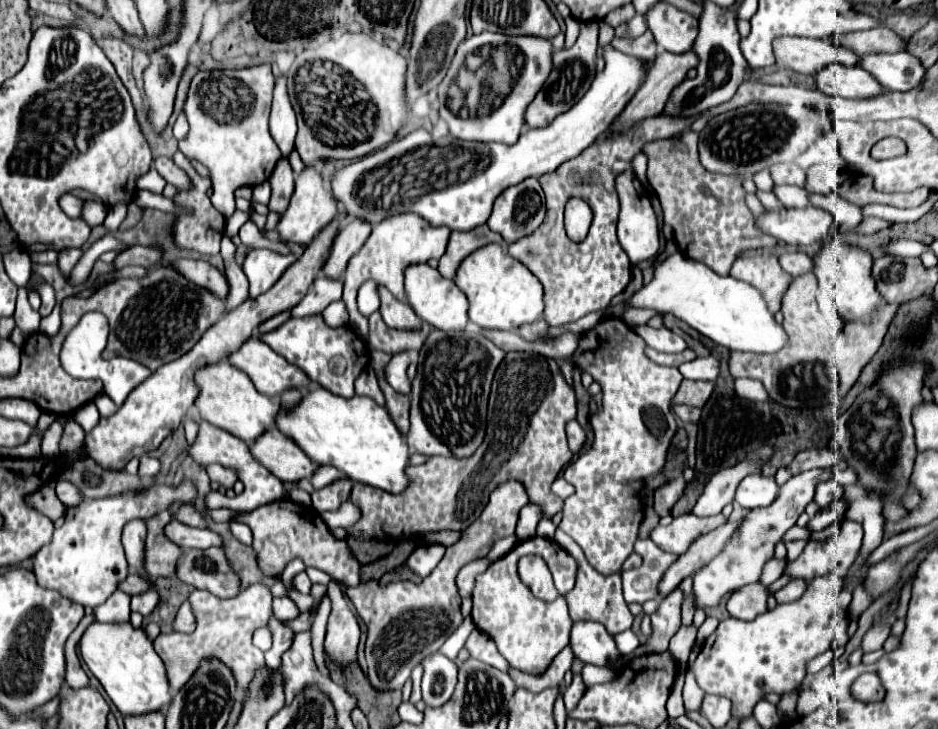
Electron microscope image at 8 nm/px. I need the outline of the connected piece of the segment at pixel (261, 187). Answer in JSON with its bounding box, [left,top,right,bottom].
[251,181,271,211]

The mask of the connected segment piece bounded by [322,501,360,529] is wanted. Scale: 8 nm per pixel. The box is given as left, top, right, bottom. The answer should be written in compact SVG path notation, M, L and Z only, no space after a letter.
M348 501L340 511L334 511L334 513L322 513L322 519L326 521L326 525L330 529L334 527L342 527L342 529L348 529L352 523L356 523L360 519L360 511Z

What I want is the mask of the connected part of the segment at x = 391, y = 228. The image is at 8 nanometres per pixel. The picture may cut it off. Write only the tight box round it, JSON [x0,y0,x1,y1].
[346,213,450,301]

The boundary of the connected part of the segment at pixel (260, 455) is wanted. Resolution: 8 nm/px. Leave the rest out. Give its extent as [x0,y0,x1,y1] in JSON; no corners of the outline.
[250,427,320,483]

